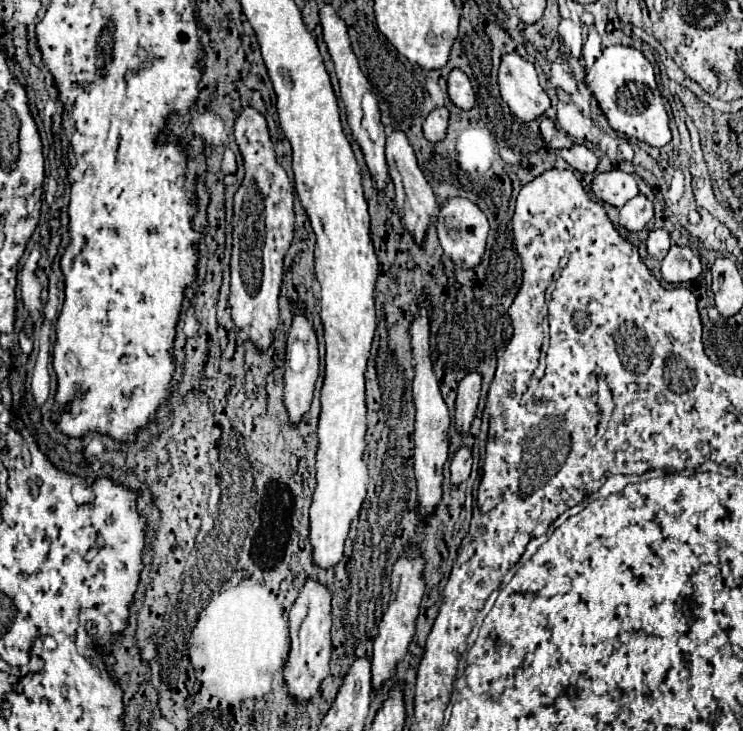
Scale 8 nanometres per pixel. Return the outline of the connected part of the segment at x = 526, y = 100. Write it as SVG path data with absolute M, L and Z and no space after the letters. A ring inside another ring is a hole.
M517 52L505 54L499 66L499 92L507 106L523 122L531 122L545 114L549 96L539 84L535 66Z

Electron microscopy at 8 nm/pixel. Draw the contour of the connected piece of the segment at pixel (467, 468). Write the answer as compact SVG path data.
M459 448L451 460L451 482L459 486L471 474L471 448Z

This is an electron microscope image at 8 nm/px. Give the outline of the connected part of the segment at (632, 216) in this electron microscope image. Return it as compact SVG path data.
M637 194L621 208L621 226L625 226L627 230L641 232L651 218L653 218L653 202L643 194Z

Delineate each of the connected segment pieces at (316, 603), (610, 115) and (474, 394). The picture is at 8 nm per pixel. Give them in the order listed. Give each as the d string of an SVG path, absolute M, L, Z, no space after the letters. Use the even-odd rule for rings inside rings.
M307 578L289 614L291 628L291 650L285 664L285 680L289 694L301 702L313 698L319 690L321 680L329 674L331 658L331 592L317 578Z
M607 46L587 72L585 82L597 98L599 108L607 116L609 126L627 126L627 130L617 132L659 148L671 142L669 116L655 82L655 68L641 50L631 46Z
M469 372L457 388L457 402L455 402L455 422L459 432L467 432L475 410L477 410L477 400L479 400L479 392L481 392L481 380L483 376L479 372Z

